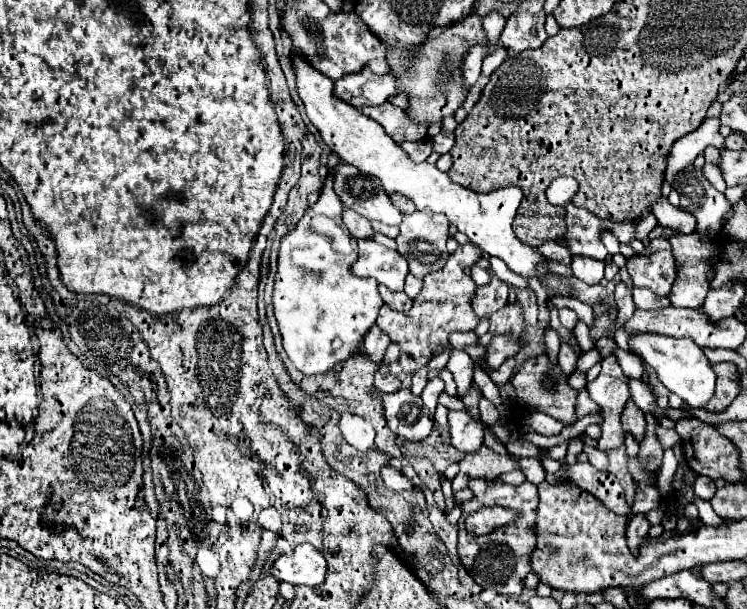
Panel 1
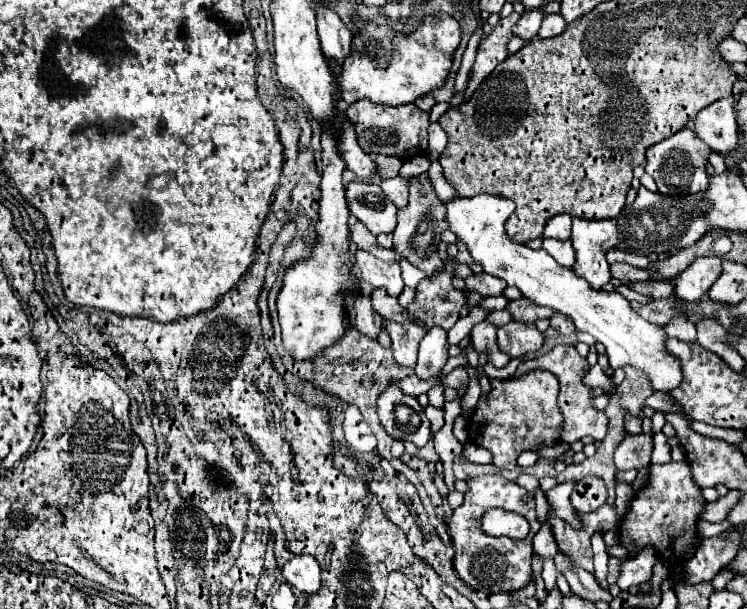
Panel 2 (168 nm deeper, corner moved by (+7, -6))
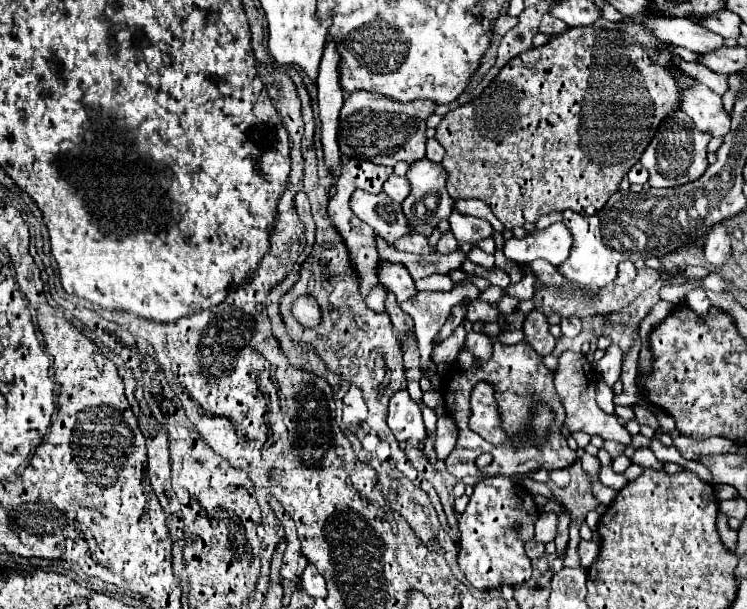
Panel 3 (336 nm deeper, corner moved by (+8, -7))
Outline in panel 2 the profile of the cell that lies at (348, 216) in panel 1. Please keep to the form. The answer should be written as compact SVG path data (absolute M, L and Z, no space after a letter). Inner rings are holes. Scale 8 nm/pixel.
M352 221L350 237L352 237L352 241L358 249L368 251L368 253L372 253L374 257L378 257L382 261L402 261L402 259L406 259L400 253L394 253L394 251L388 251L388 249L380 247L378 241L376 241L376 235L372 235L360 221Z

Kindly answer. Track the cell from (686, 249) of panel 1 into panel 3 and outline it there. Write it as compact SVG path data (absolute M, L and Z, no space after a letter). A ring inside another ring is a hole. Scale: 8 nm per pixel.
M725 222L713 226L713 230L709 230L707 240L705 240L705 260L719 268L723 266L731 256L731 244L729 244L729 230L725 226Z

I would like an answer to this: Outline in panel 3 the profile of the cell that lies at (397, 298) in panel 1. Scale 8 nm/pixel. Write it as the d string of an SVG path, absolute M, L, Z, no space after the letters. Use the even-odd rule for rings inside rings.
M387 292L387 300L385 300L385 312L389 314L389 318L391 318L393 326L395 326L395 328L397 328L401 334L413 328L413 320L409 318L409 314L405 314L405 312L401 310L401 306L397 304L397 300L393 298L393 294L391 294L391 292Z

